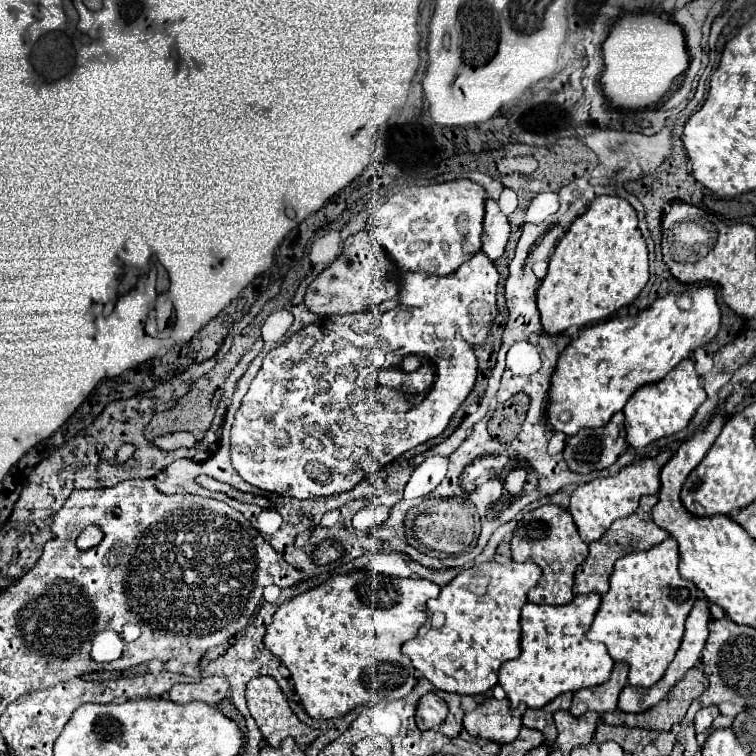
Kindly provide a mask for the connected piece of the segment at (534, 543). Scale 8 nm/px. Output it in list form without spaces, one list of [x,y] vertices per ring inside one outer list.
[[[555,504],[539,506],[523,516],[523,522],[517,522],[517,528],[513,532],[511,540],[511,556],[513,562],[535,562],[543,574],[535,588],[529,590],[527,600],[535,604],[567,604],[573,600],[573,574],[581,566],[581,562],[587,558],[589,548],[579,538],[579,532],[575,528],[575,522],[571,514]]]

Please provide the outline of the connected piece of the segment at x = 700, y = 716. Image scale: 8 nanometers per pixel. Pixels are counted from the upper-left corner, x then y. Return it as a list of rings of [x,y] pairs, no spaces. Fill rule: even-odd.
[[[707,706],[707,708],[701,708],[693,720],[695,724],[695,732],[705,732],[709,730],[709,726],[713,724],[713,720],[719,716],[719,710],[717,706]]]

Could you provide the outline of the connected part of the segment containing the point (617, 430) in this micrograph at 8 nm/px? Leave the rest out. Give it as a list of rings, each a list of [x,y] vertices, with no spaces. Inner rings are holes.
[[[617,412],[607,426],[603,428],[595,428],[595,430],[579,430],[579,434],[575,434],[573,438],[567,438],[563,456],[569,464],[569,468],[573,472],[599,472],[603,468],[609,468],[625,450],[627,450],[627,442],[625,442],[625,424],[623,424],[623,412]]]

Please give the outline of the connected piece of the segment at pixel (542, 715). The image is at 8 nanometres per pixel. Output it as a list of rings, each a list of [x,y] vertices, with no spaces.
[[[539,708],[535,712],[527,710],[523,714],[523,726],[543,732],[547,742],[553,742],[557,738],[557,728],[553,724],[553,710],[549,710],[549,708]]]

